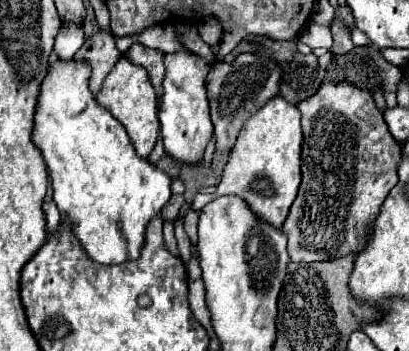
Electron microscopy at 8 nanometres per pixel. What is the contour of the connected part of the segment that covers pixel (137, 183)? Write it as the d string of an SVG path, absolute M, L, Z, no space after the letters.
M57 58L51 64L51 68L49 68L49 72L47 72L41 88L39 88L39 96L37 96L37 106L35 106L35 116L33 116L33 144L41 150L41 154L45 158L45 164L47 164L47 170L49 170L49 178L51 178L51 186L53 186L53 200L55 200L59 212L67 214L67 218L71 220L73 232L79 238L79 242L83 244L83 248L89 254L89 258L95 260L95 262L99 262L99 264L121 264L123 260L135 260L139 256L139 250L141 250L143 238L145 238L147 222L151 220L151 216L157 216L161 212L161 208L171 198L171 188L169 188L171 178L165 172L157 170L149 160L143 160L143 158L137 156L137 152L135 152L135 148L133 148L133 144L131 144L131 140L129 140L123 124L107 108L103 108L103 106L97 104L95 96L89 90L89 76L91 76L91 66L85 60L75 60L75 58L71 58L71 60L59 60Z

